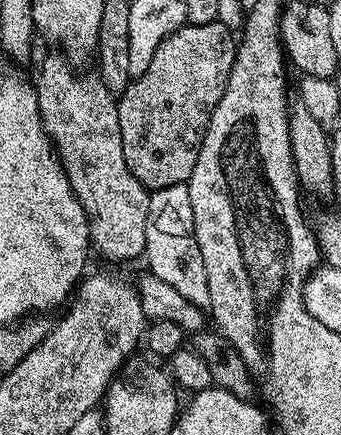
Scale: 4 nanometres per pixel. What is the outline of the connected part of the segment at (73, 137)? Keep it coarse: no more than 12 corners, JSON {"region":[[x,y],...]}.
{"region":[[66,56],[34,78],[94,252],[142,258],[151,193],[117,97]]}

